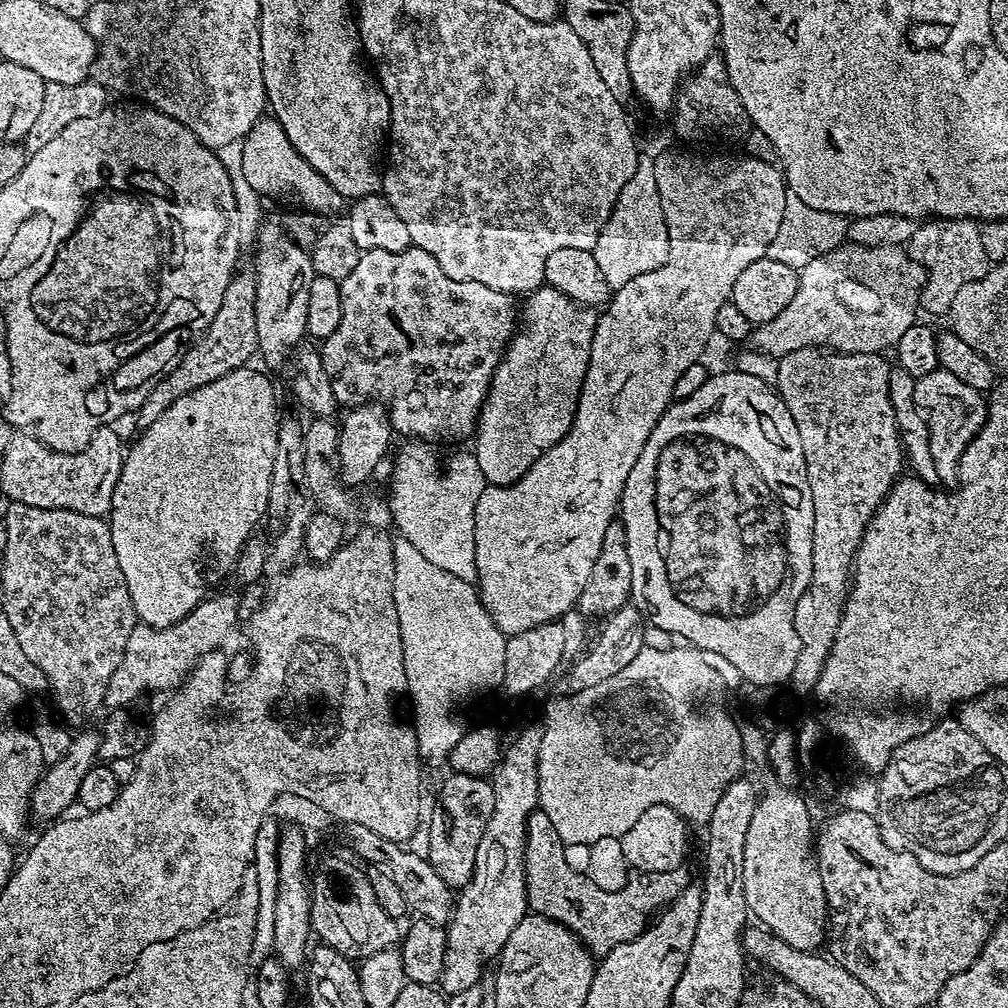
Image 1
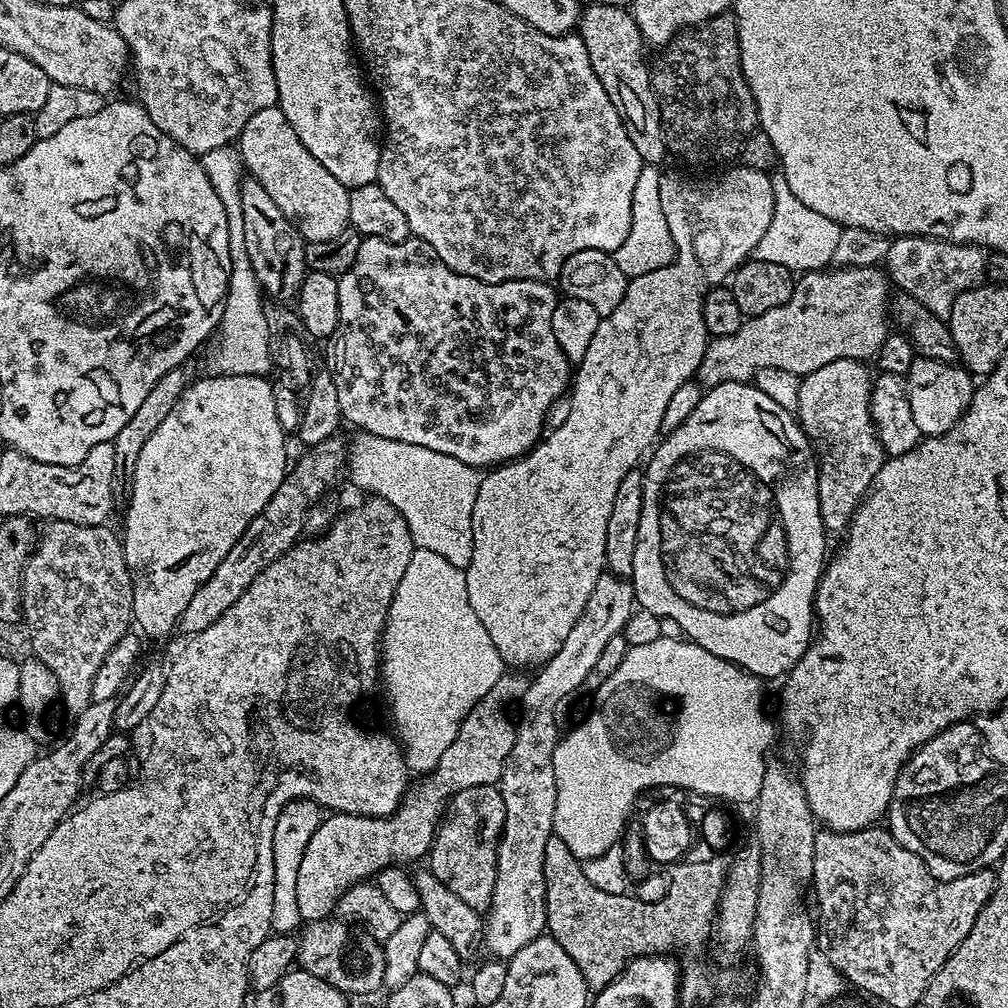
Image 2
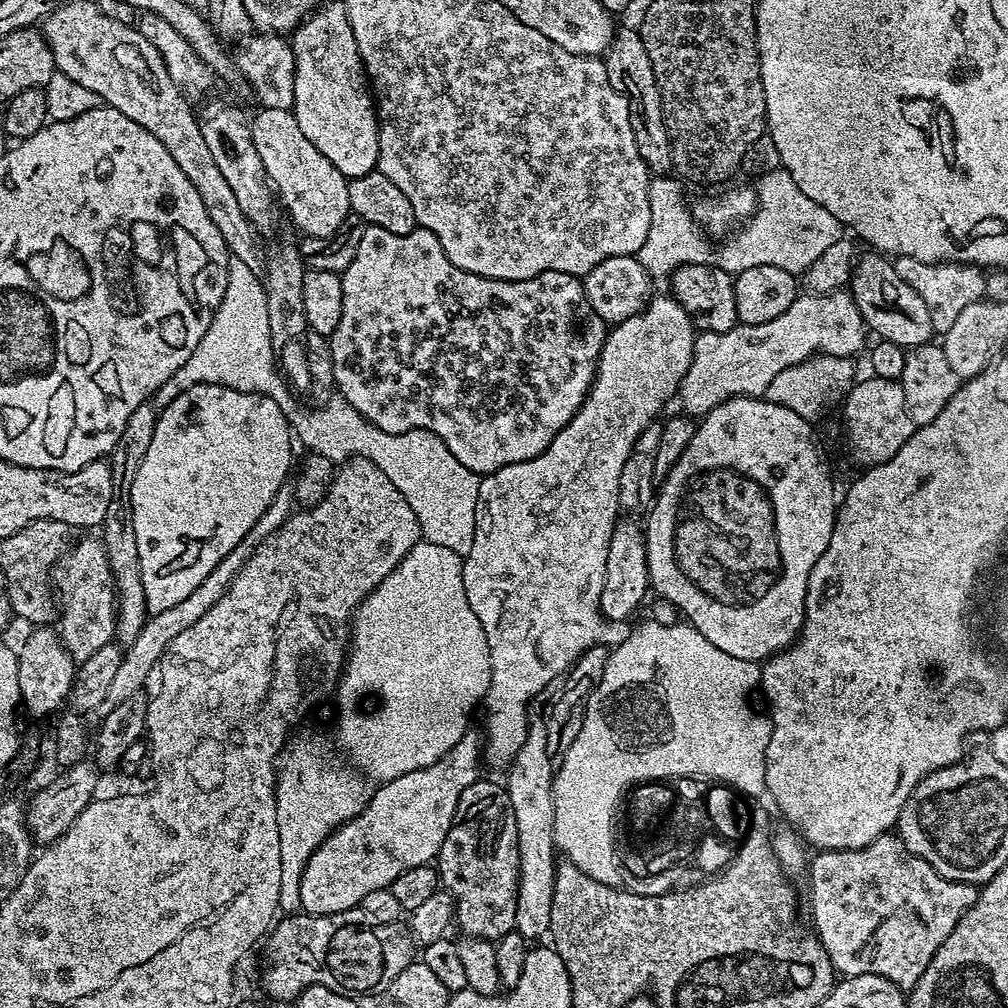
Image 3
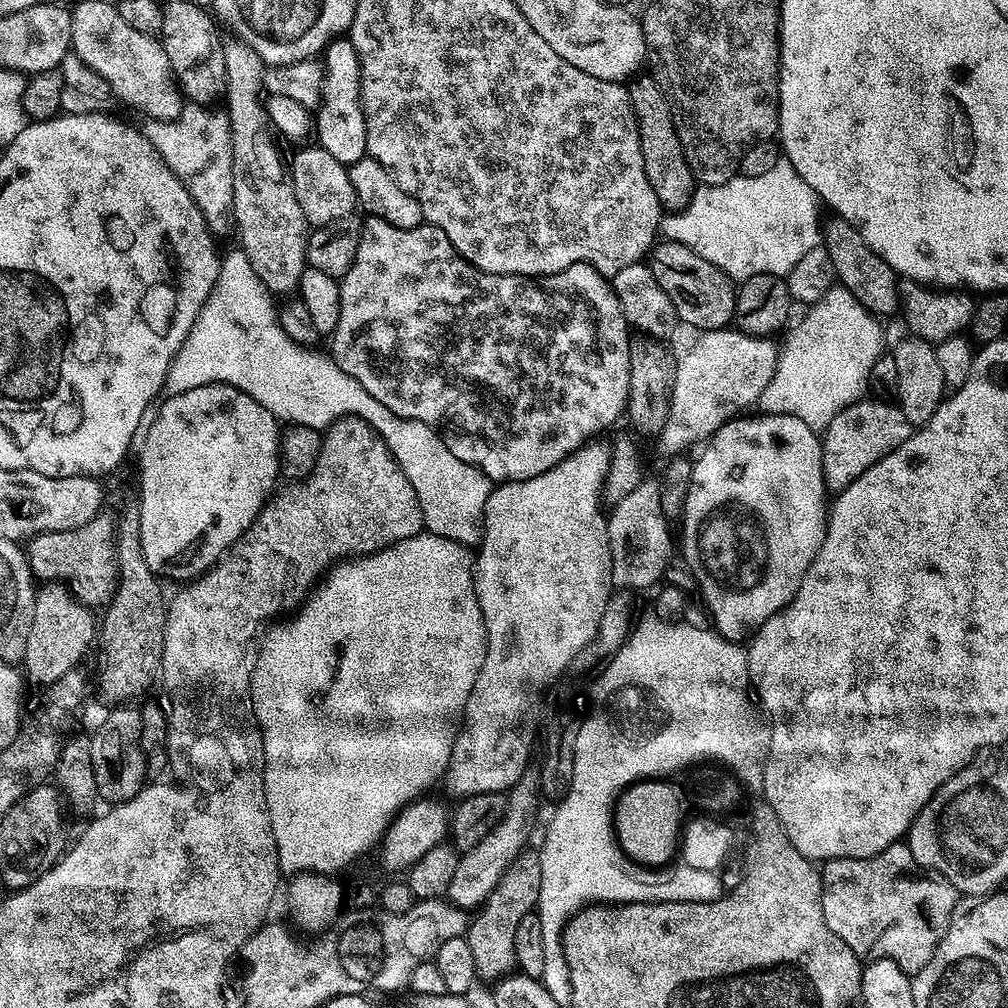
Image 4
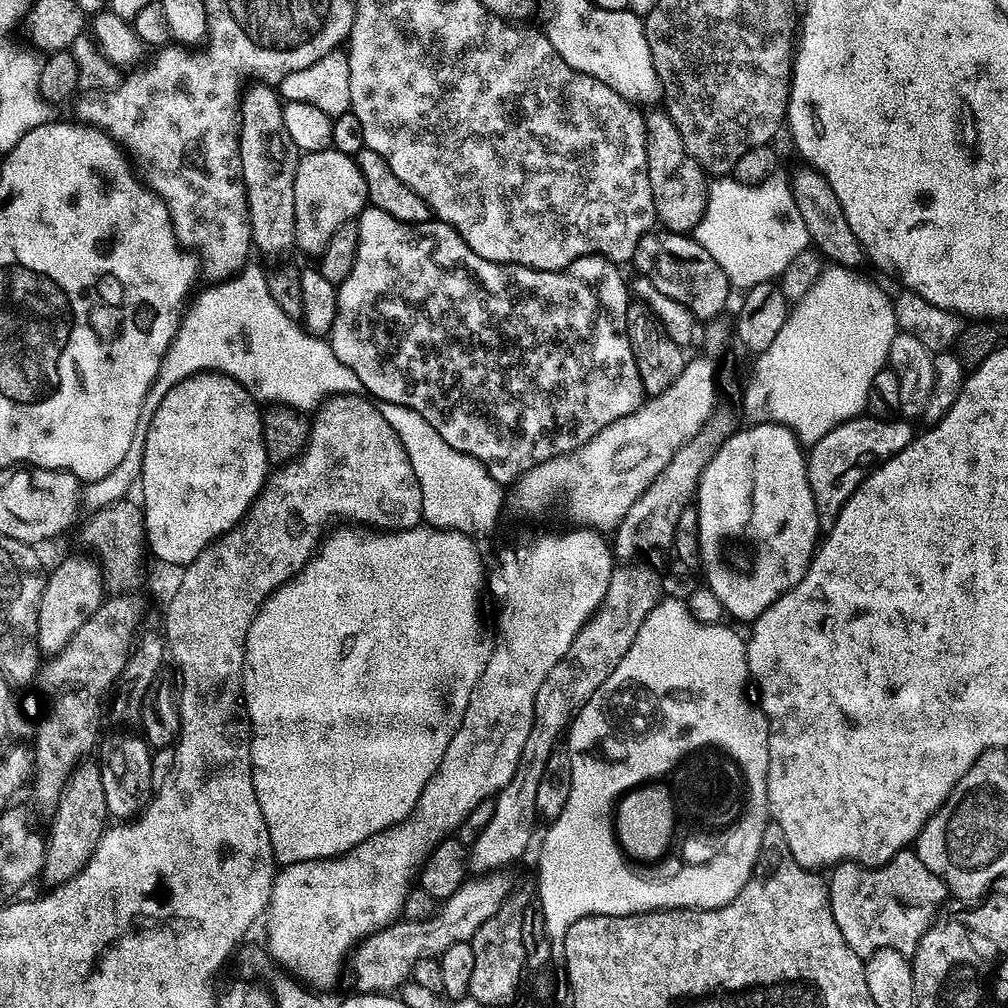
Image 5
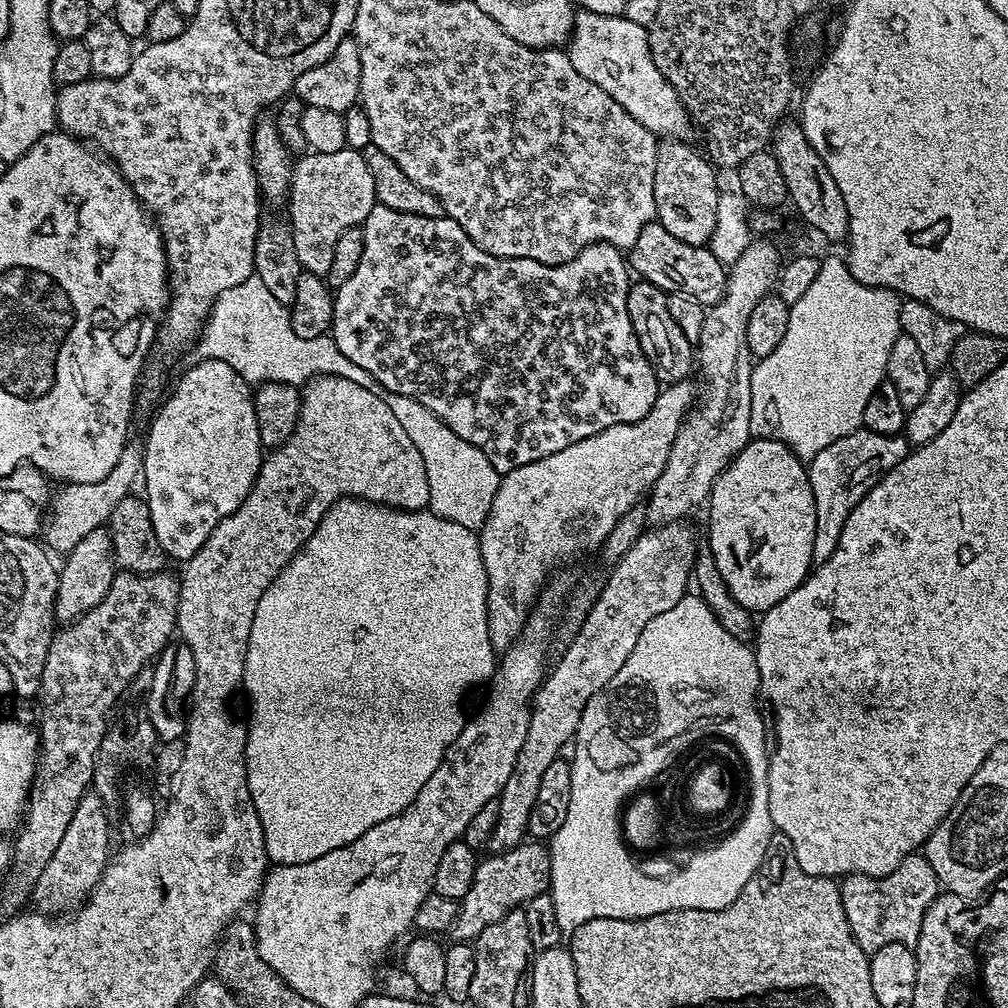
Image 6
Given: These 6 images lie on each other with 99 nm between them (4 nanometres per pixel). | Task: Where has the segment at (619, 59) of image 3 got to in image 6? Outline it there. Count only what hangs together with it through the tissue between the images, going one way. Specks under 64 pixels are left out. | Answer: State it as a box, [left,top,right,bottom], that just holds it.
[654,138,722,246]

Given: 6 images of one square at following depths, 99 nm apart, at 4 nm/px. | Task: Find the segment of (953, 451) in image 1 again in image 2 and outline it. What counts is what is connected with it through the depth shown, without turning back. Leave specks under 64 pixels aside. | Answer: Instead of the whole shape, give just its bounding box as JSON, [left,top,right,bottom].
[906,355,974,437]

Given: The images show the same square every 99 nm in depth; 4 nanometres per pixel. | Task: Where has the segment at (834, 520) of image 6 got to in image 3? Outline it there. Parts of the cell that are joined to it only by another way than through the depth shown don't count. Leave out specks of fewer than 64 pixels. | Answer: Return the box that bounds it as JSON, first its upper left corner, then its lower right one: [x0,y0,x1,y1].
[843,375,914,466]

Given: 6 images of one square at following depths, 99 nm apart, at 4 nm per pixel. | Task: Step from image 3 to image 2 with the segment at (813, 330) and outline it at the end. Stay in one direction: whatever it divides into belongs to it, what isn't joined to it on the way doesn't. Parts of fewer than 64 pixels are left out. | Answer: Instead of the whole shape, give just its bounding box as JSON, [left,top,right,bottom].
[698,267,890,388]

